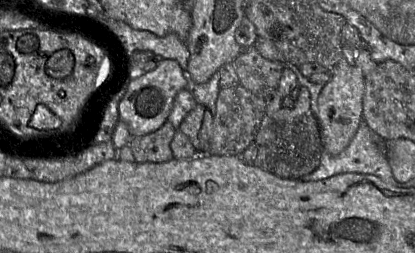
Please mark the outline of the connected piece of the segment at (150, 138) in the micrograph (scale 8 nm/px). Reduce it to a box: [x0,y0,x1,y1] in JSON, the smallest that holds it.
[129,121,177,163]

